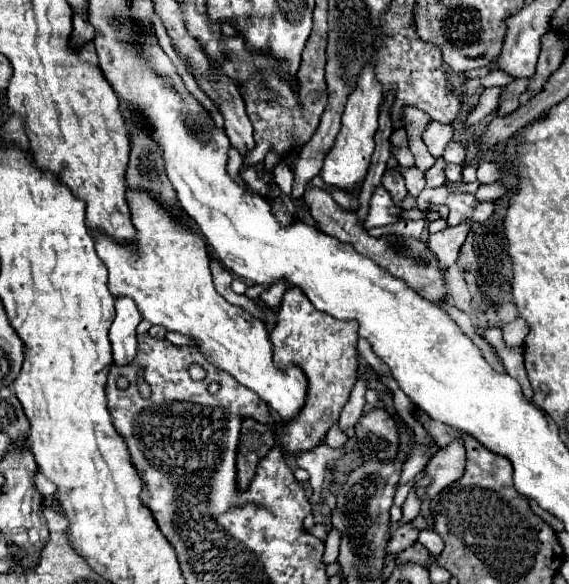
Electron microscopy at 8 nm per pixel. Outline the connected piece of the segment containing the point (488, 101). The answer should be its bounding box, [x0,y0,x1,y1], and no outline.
[463,87,501,127]

